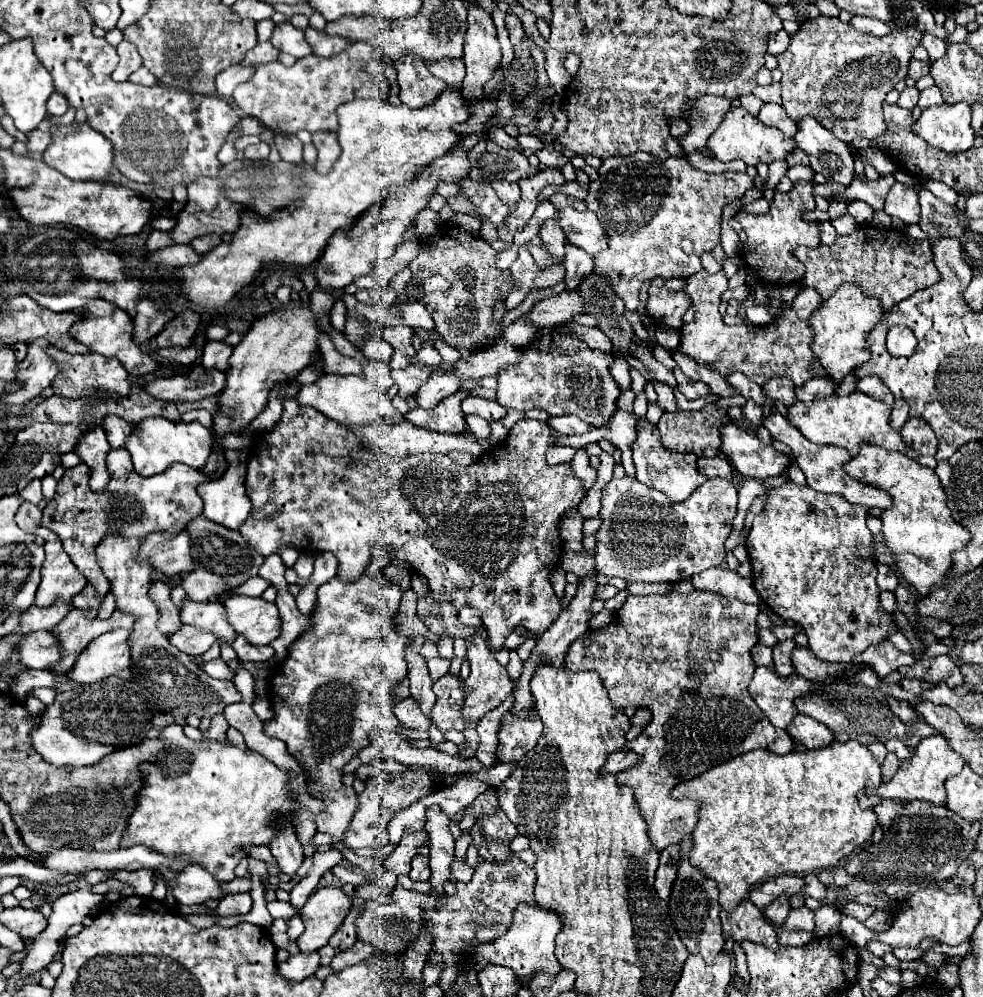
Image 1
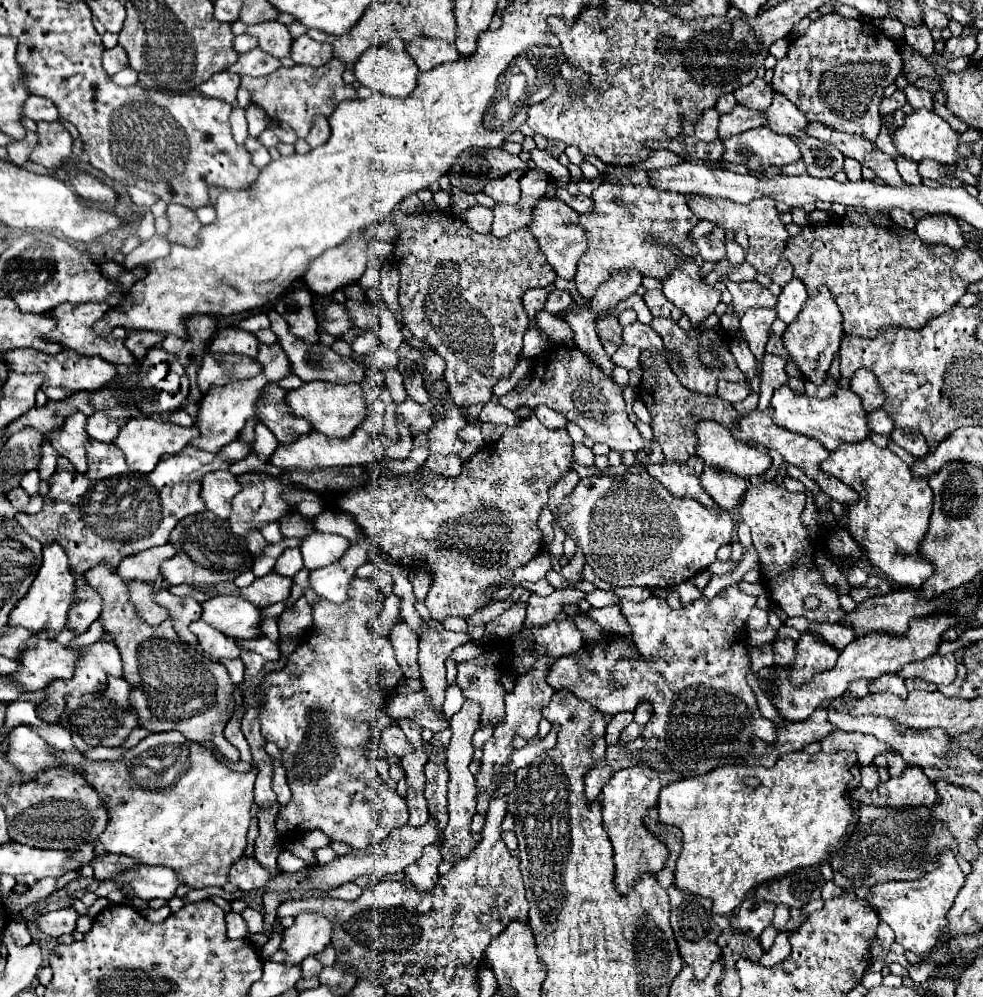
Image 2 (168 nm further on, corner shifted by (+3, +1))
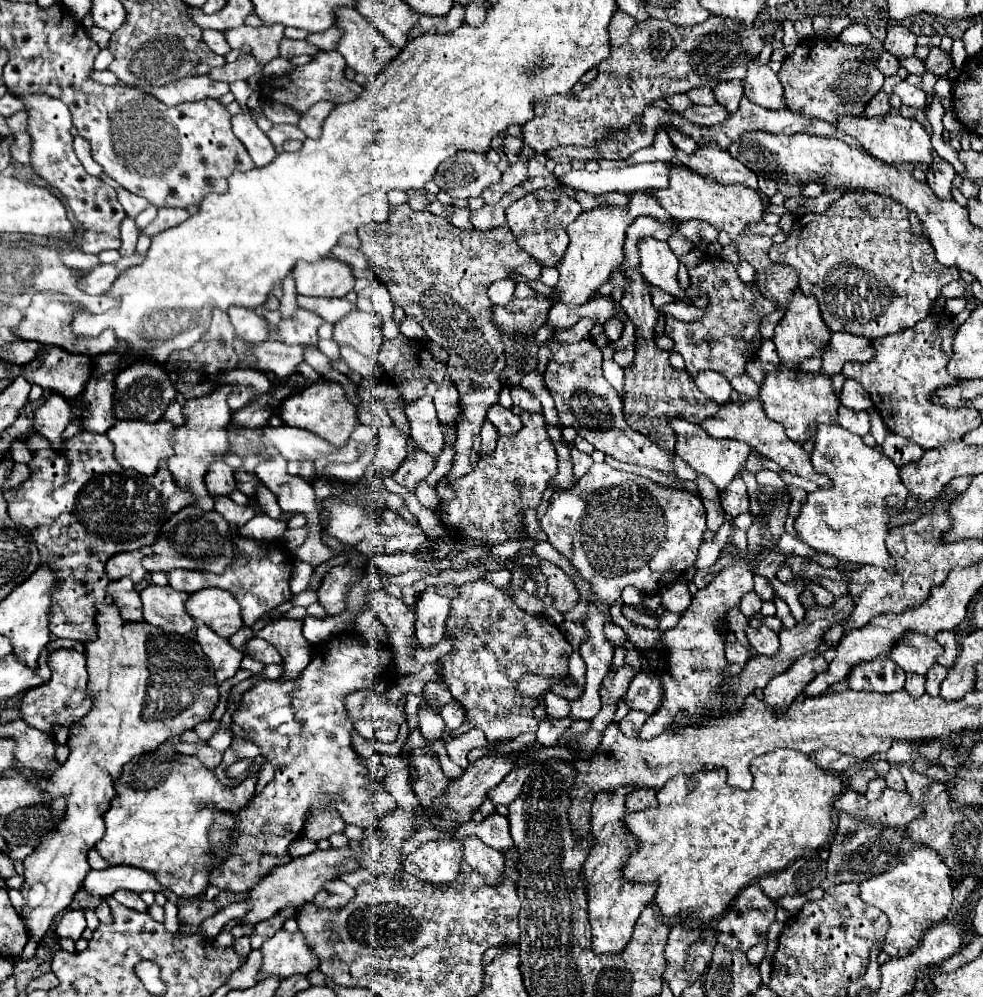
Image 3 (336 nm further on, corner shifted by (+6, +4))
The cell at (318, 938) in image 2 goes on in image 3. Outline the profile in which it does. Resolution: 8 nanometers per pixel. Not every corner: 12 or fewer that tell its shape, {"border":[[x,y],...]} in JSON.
{"border":[[280,929],[262,945],[258,979],[318,967],[302,931]]}

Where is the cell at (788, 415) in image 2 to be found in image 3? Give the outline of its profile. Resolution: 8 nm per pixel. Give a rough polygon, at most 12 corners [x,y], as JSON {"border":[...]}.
{"border":[[766,371],[760,399],[786,435],[836,425],[840,393],[828,375]]}

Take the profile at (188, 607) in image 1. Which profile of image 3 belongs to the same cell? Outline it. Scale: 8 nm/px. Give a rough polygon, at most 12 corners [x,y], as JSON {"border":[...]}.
{"border":[[206,625],[196,629],[218,683],[240,667],[244,653]]}

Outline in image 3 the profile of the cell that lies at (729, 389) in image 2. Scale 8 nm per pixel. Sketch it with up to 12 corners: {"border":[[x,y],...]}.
{"border":[[714,371],[700,373],[698,389],[712,401],[730,401],[732,385]]}

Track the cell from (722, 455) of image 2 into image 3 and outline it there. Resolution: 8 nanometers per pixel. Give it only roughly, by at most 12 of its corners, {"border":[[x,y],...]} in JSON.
{"border":[[672,419],[676,455],[724,489],[752,449]]}

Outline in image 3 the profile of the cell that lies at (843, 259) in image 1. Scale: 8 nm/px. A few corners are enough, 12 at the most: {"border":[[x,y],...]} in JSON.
{"border":[[846,191],[770,259],[830,331],[928,317],[958,269],[896,201]]}

